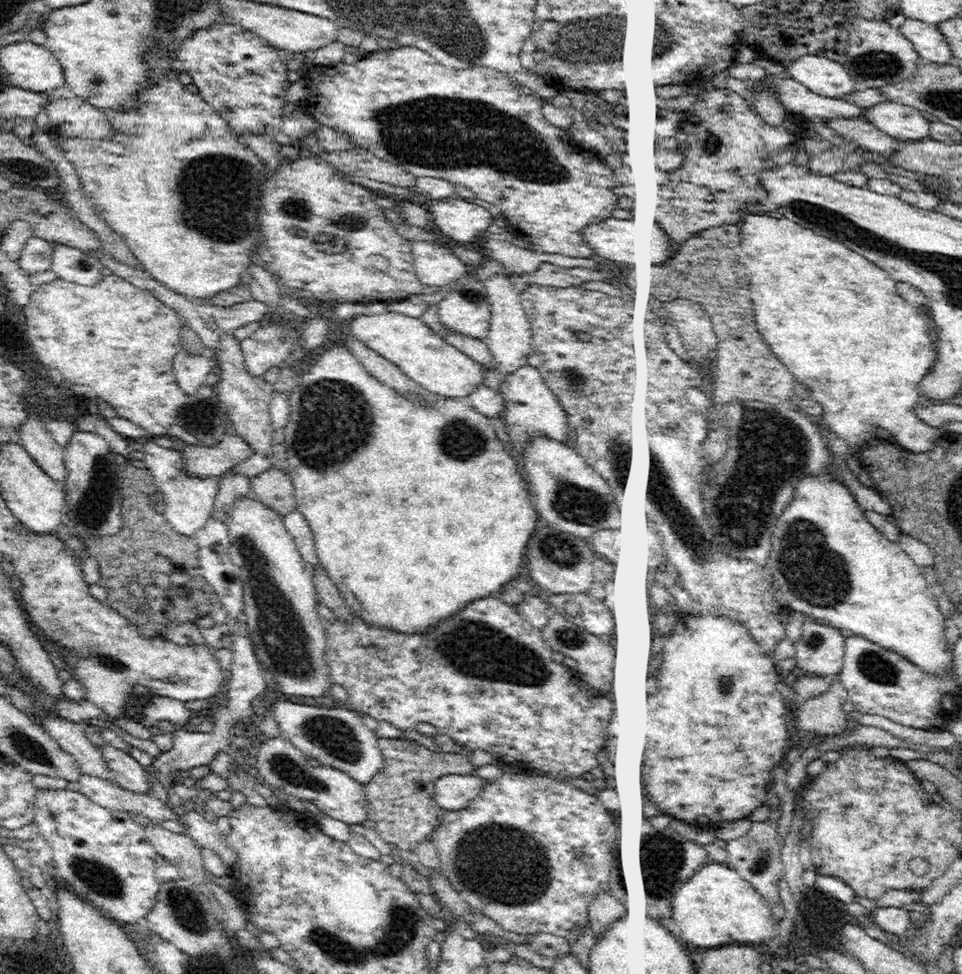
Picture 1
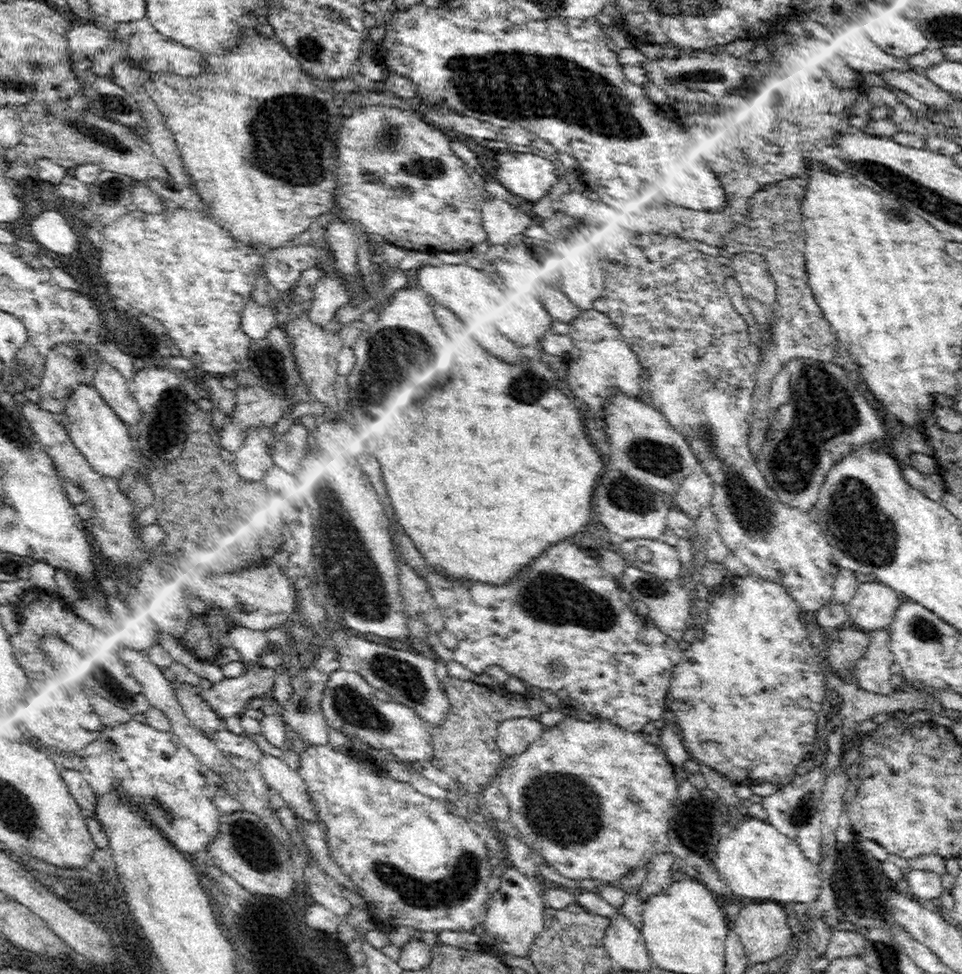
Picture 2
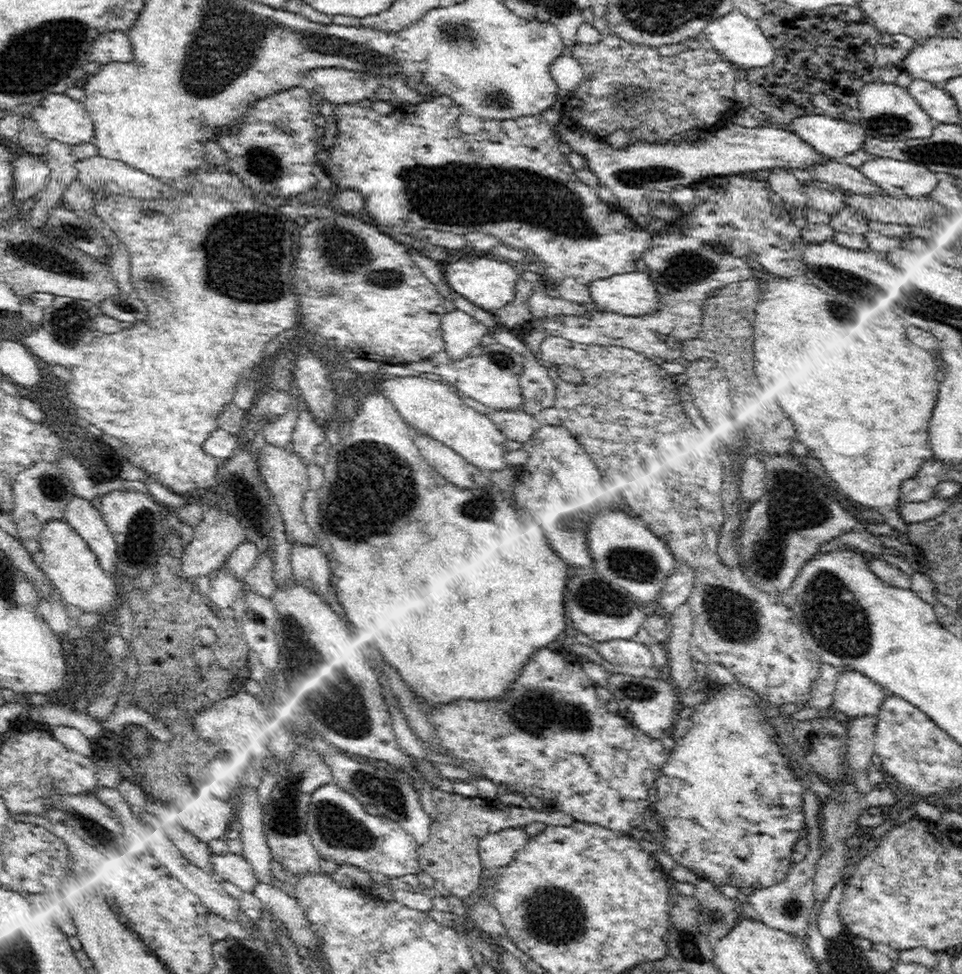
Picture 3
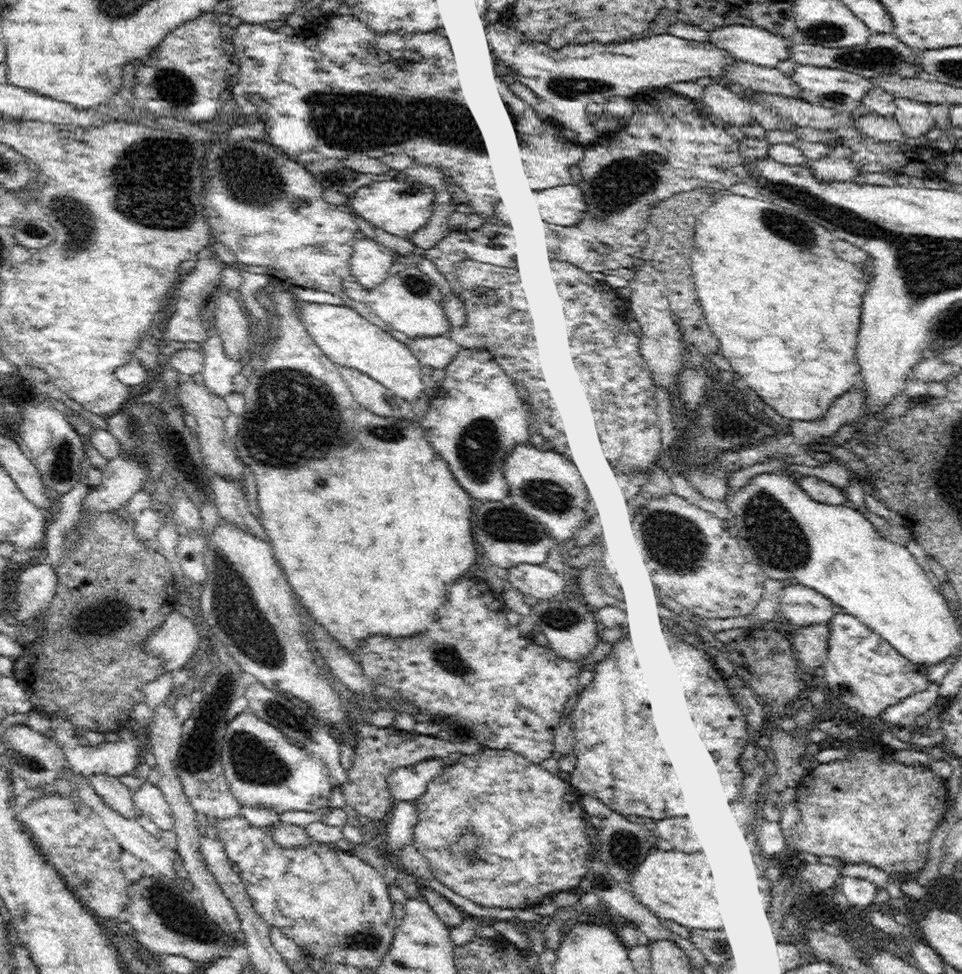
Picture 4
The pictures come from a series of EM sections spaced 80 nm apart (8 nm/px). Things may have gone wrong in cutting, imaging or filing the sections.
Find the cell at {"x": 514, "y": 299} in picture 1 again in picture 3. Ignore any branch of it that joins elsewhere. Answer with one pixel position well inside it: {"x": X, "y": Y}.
{"x": 538, "y": 388}

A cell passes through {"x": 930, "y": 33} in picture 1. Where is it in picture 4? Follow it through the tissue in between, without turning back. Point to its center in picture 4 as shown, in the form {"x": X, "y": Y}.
{"x": 867, "y": 7}

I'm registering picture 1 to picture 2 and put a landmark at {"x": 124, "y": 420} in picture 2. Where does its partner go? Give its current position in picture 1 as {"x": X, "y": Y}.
{"x": 57, "y": 486}

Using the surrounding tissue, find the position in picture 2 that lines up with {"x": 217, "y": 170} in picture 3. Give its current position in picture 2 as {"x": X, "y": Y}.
{"x": 265, "y": 52}

